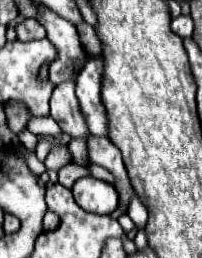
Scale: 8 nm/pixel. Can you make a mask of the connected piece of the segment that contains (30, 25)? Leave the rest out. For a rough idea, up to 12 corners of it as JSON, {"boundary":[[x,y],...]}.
{"boundary":[[36,19],[16,25],[20,41],[46,37],[46,29]]}

